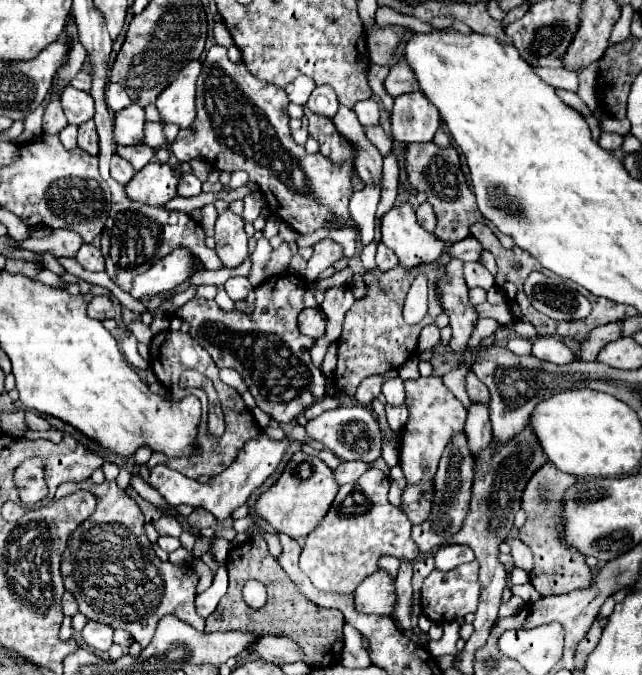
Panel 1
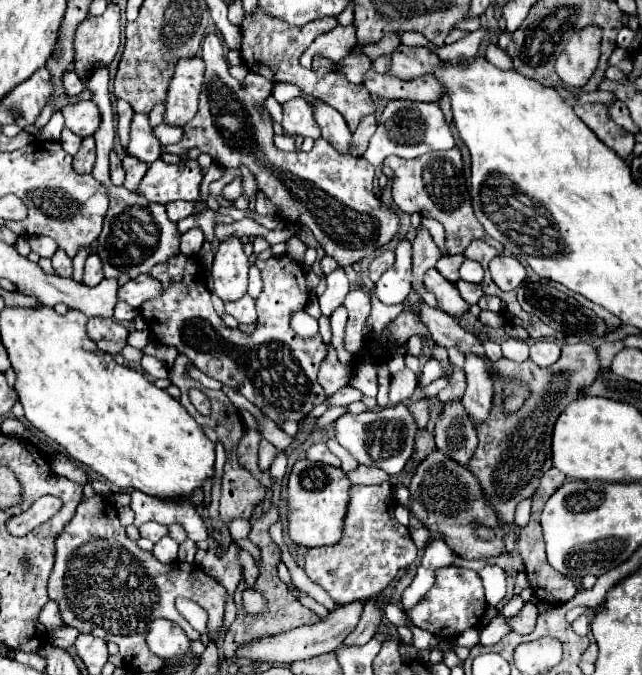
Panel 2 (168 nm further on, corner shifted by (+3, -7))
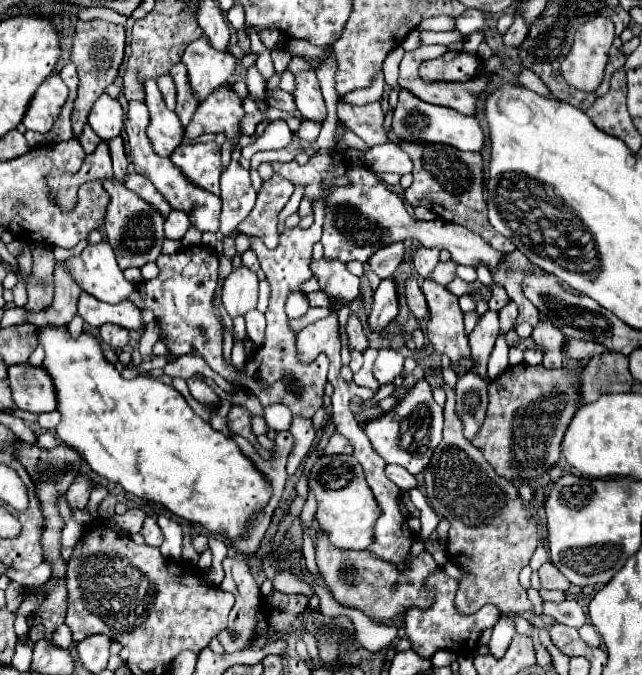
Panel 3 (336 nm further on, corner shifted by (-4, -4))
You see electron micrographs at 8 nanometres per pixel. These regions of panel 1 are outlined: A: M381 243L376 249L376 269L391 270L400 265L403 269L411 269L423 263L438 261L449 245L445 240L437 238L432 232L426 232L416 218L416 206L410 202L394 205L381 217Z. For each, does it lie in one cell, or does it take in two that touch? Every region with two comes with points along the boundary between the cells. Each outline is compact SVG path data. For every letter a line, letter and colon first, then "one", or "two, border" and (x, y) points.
A: two, border (381, 243), (384, 243), (394, 253), (400, 264)

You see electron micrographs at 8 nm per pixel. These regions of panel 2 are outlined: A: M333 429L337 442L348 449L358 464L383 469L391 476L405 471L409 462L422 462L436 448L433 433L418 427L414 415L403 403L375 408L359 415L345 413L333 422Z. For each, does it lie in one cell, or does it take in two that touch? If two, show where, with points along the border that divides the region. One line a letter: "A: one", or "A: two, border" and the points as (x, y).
A: two, border (420, 428), (414, 437), (414, 460)

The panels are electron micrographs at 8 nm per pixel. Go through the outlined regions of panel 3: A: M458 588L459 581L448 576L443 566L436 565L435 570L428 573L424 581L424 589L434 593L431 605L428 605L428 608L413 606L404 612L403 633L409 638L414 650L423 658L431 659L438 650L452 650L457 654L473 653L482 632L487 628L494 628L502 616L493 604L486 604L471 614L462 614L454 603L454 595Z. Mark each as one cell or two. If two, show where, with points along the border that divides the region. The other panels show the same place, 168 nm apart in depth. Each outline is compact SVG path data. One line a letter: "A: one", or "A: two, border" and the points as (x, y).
A: one

